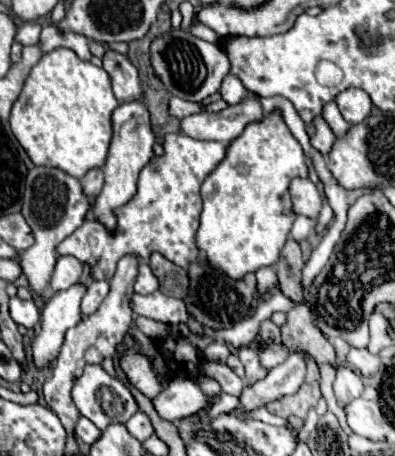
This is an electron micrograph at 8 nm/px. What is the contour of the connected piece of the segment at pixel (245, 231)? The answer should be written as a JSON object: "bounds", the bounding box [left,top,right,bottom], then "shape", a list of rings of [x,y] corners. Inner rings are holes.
{"bounds":[196,112,308,280],"shape":[[[272,112],[262,122],[246,126],[244,132],[230,142],[226,158],[212,170],[212,174],[208,174],[200,188],[204,210],[200,216],[200,228],[196,232],[196,246],[206,254],[206,260],[212,268],[218,268],[218,272],[234,280],[242,280],[242,276],[248,272],[256,272],[258,268],[278,262],[278,256],[296,218],[288,194],[288,186],[294,176],[308,176],[306,154],[298,140],[290,134],[280,112]]]}

